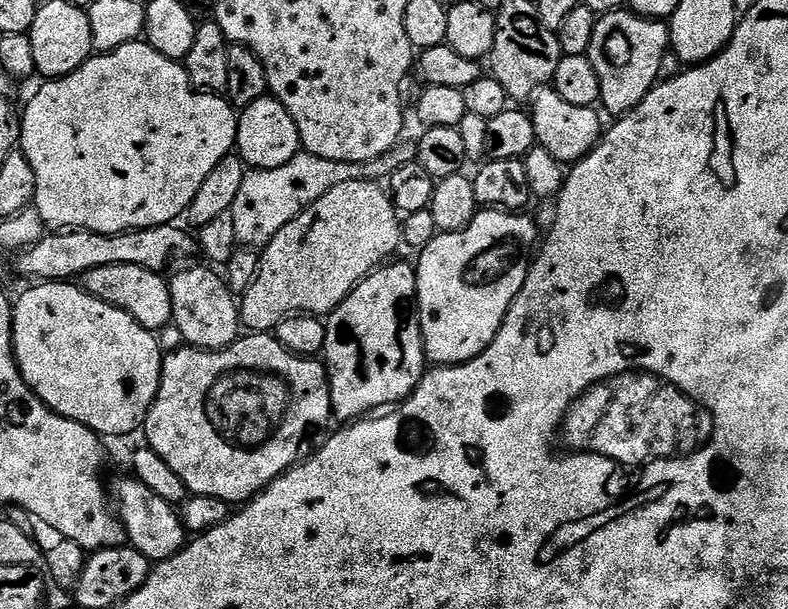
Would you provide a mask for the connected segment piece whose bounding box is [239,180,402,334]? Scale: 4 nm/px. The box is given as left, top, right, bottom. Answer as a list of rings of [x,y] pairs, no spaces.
[[[364,180],[335,186],[275,234],[273,240],[262,249],[254,286],[243,292],[239,301],[240,322],[249,333],[271,333],[290,314],[327,317],[355,290],[356,285],[389,258],[395,257],[392,255],[396,247],[399,249],[402,244],[402,220],[391,195],[380,188],[379,183]]]

